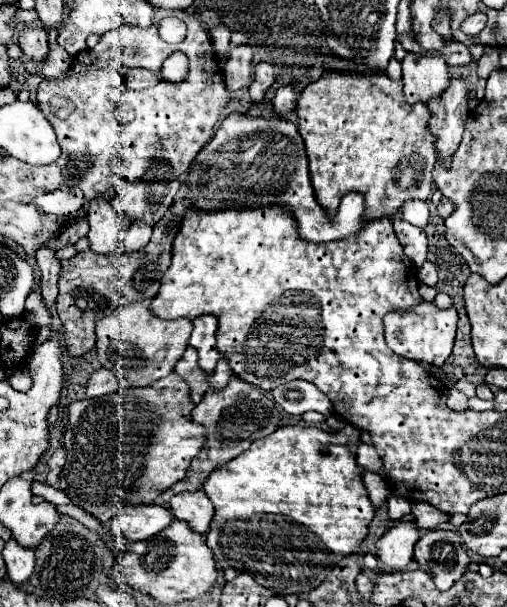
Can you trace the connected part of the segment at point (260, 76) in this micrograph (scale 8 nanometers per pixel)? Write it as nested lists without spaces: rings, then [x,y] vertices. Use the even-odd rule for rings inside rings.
[[[259,62],[255,64],[255,80],[249,86],[249,94],[253,102],[261,102],[265,90],[275,82],[275,72],[269,62]]]

